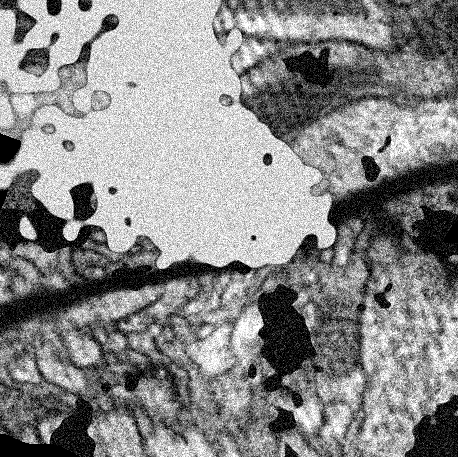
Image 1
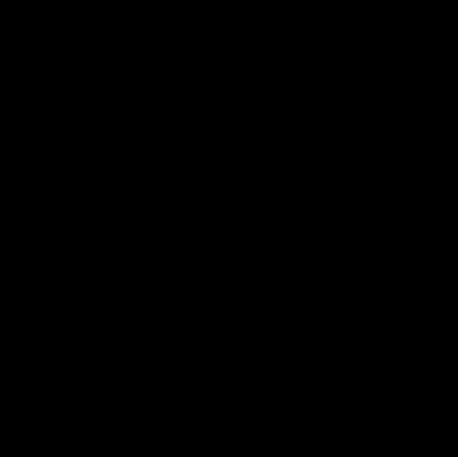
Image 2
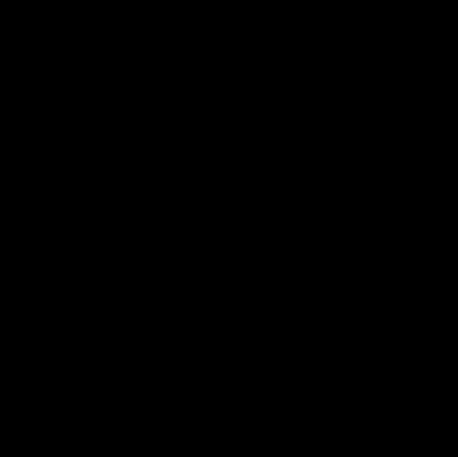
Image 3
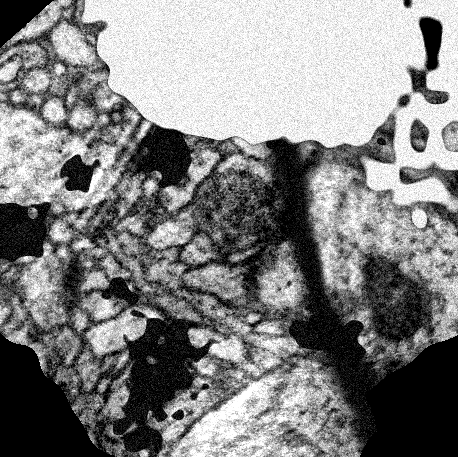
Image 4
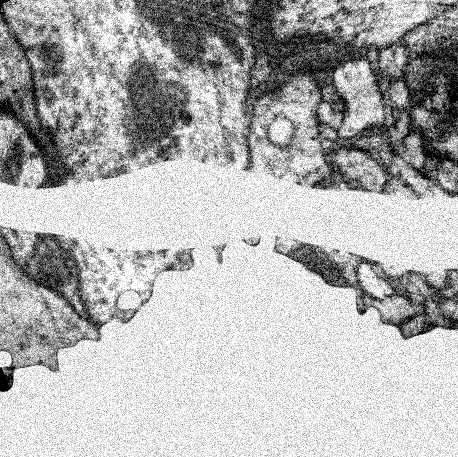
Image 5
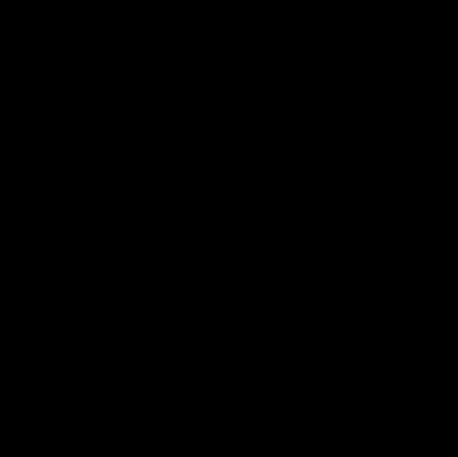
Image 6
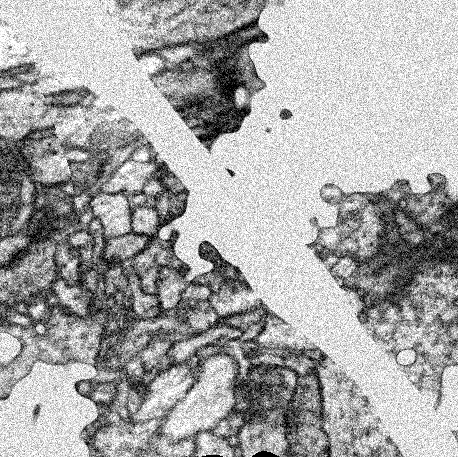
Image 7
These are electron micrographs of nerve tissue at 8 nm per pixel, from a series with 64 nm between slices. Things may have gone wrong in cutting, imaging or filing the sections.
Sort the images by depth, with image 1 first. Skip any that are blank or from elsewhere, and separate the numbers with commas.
1, 4, 7, 5

